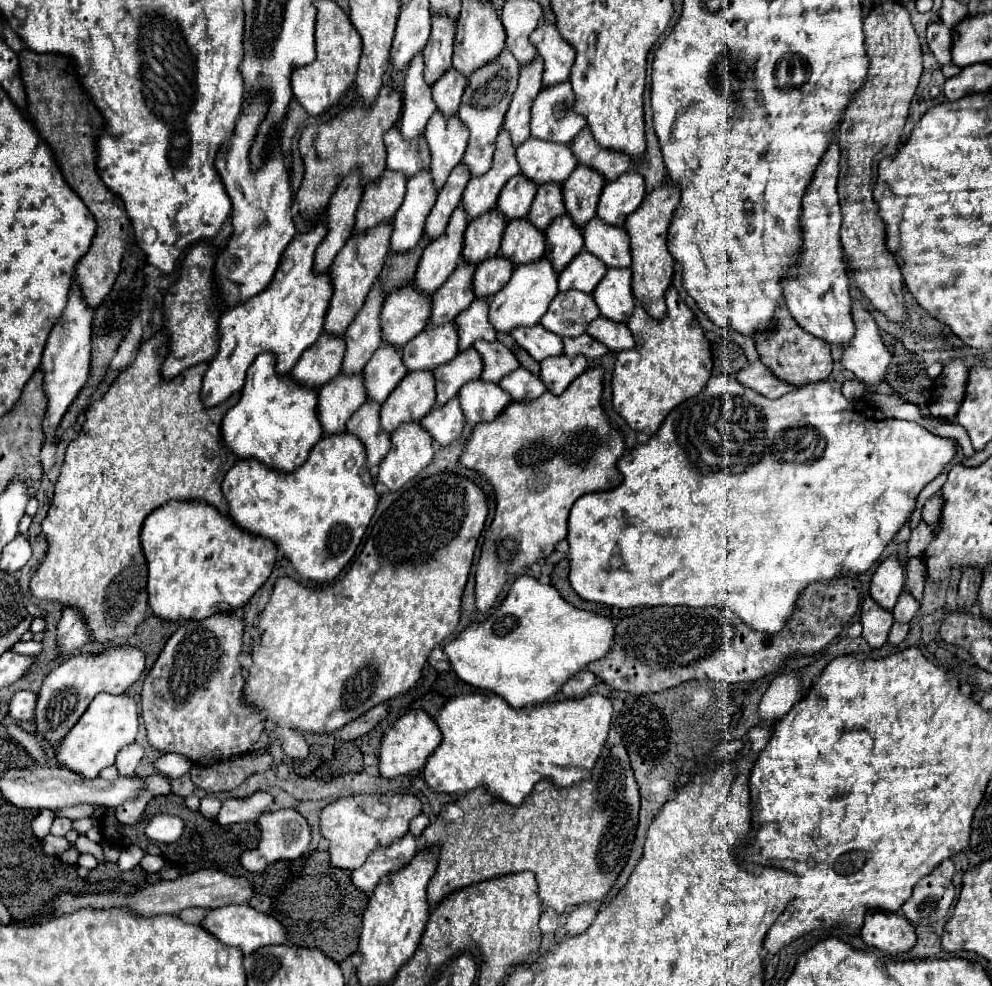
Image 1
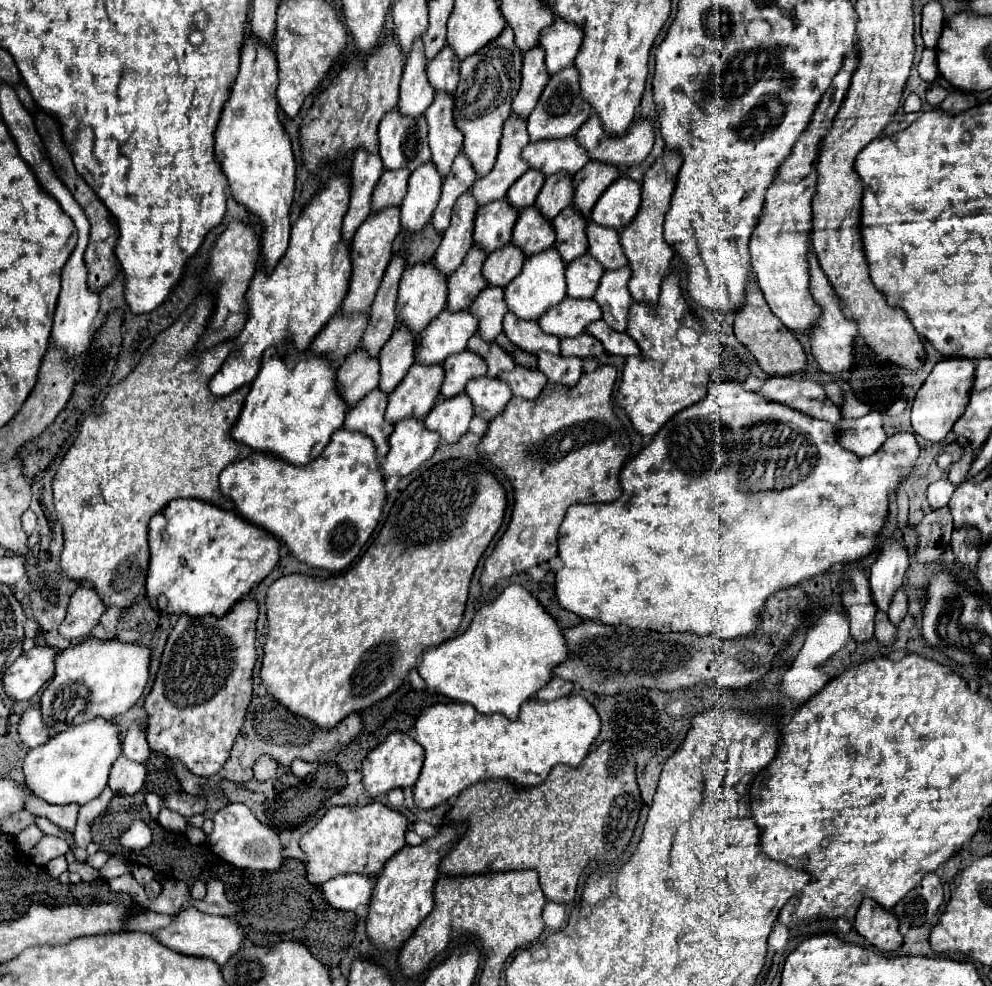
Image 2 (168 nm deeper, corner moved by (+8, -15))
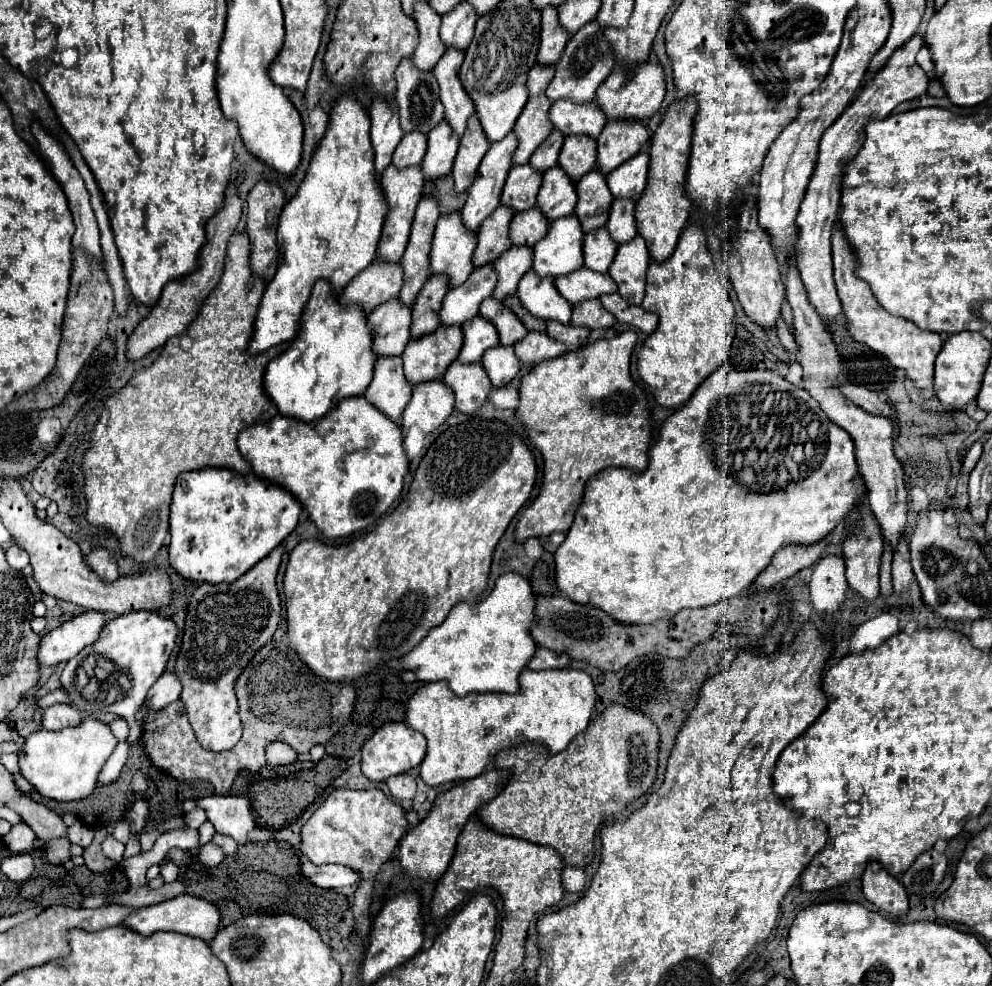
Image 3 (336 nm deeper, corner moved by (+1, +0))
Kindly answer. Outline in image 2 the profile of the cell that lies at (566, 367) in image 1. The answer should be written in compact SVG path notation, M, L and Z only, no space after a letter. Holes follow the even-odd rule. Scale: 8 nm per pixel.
M539 352L537 356L539 356L537 368L547 376L547 380L551 384L571 386L571 384L577 384L579 376L583 374L583 370L581 370L583 360L577 356L565 358L561 354L549 354L549 352Z

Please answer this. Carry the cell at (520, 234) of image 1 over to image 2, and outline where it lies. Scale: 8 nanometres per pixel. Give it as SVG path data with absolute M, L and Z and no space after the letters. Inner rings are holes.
M535 206L521 210L513 230L513 244L519 246L527 256L551 248L555 242L555 228L551 220L541 216Z

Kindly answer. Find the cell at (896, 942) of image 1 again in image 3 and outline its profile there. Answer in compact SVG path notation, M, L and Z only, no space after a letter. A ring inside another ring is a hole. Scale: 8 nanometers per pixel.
M868 863L862 875L862 893L880 911L890 913L892 917L904 917L908 913L908 895L904 887L878 863Z

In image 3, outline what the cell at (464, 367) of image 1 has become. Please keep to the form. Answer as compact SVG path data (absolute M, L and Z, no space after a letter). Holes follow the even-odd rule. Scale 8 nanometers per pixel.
M480 317L466 321L466 325L462 325L462 333L464 333L464 345L462 345L458 359L464 365L478 363L486 349L492 349L500 343L496 327L492 327L492 323L488 323L486 319L480 319Z

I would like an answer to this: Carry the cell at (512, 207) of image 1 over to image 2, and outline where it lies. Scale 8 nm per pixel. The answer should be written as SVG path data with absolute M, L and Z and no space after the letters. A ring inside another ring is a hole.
M529 168L529 170L513 184L513 188L509 188L507 200L509 200L515 208L519 208L519 210L523 210L523 208L527 208L527 206L533 206L535 200L537 200L539 190L541 190L541 186L543 186L543 182L545 182L545 176L543 176L539 170Z

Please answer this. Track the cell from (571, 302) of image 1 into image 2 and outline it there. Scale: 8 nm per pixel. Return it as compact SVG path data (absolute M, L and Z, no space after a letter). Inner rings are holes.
M565 298L555 308L549 308L545 316L539 318L539 326L547 334L559 338L579 336L587 324L601 318L601 306L593 298Z

